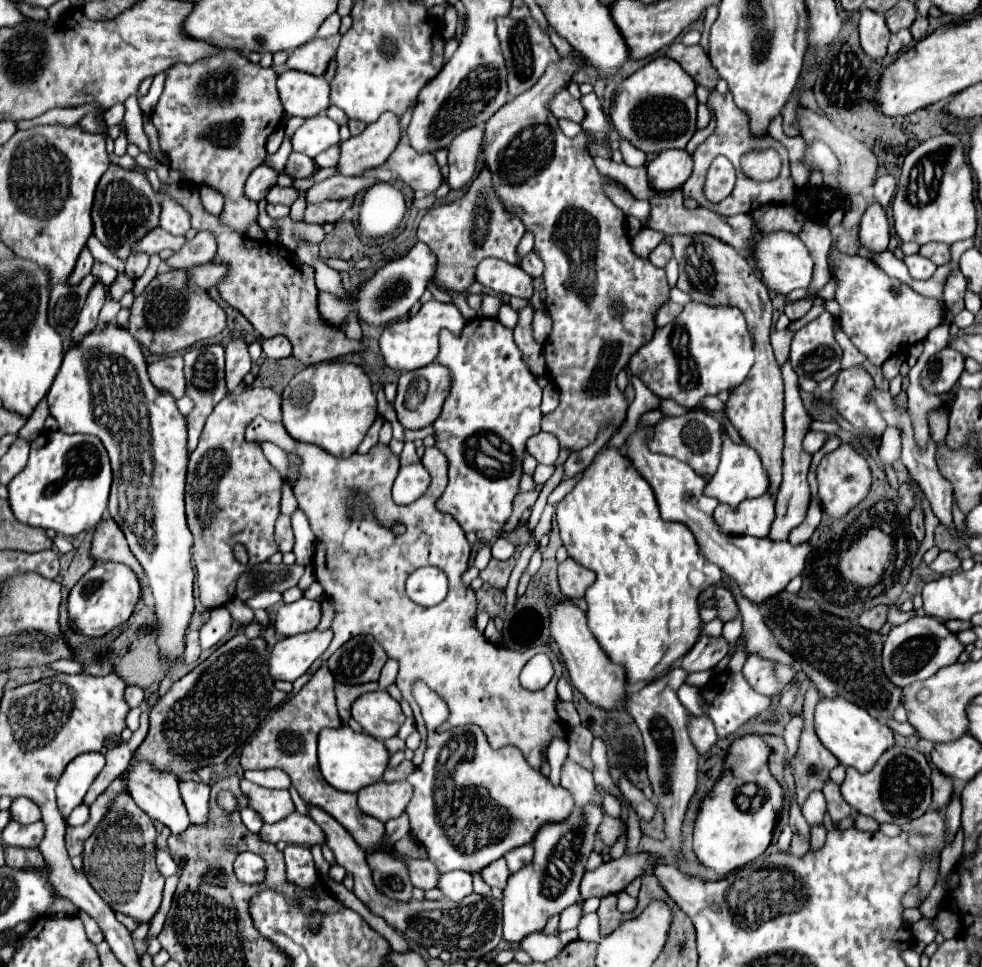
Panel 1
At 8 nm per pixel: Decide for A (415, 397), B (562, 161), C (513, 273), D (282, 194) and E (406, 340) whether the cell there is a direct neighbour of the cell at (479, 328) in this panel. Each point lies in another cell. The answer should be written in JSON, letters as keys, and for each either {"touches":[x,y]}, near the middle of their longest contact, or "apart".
{"A":{"touches":[448,389]},"B":{"touches":[540,422]},"C":"apart","D":"apart","E":{"touches":[451,333]}}

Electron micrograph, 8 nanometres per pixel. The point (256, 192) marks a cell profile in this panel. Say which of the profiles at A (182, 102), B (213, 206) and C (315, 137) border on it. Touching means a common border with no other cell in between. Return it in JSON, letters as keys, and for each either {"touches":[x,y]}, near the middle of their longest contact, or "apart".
{"A":{"touches":[246,181]},"B":"apart","C":"apart"}

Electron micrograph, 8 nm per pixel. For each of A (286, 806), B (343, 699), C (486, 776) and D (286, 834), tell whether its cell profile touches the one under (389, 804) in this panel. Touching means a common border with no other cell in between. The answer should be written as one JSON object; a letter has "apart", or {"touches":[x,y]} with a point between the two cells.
{"A":"apart","B":"apart","C":{"touches":[412,795]},"D":"apart"}

